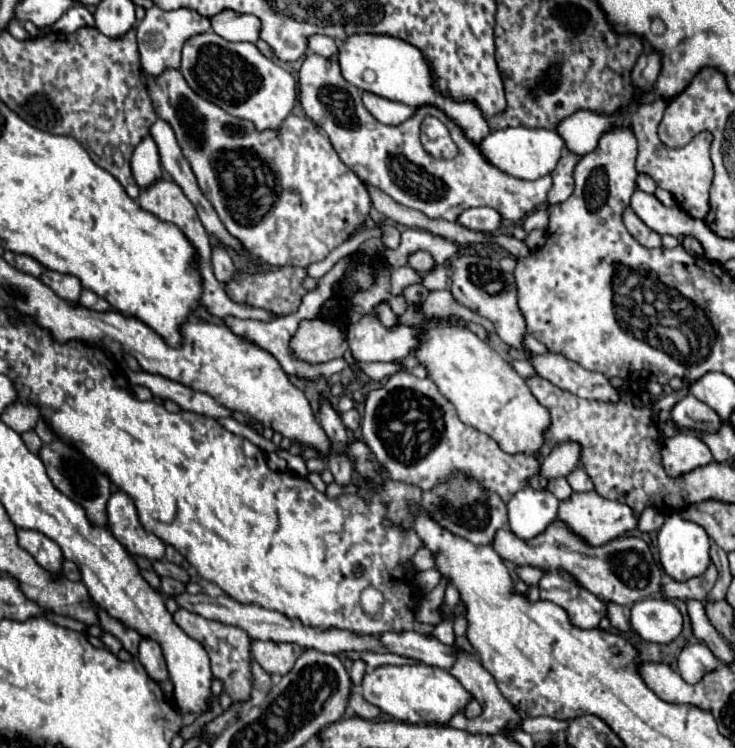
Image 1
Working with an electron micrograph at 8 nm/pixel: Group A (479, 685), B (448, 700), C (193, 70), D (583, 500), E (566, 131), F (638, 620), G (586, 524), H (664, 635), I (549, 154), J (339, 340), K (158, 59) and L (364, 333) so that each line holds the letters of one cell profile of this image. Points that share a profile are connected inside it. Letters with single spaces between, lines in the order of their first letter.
A
B
C
D G
E
F H
I
J
K
L

